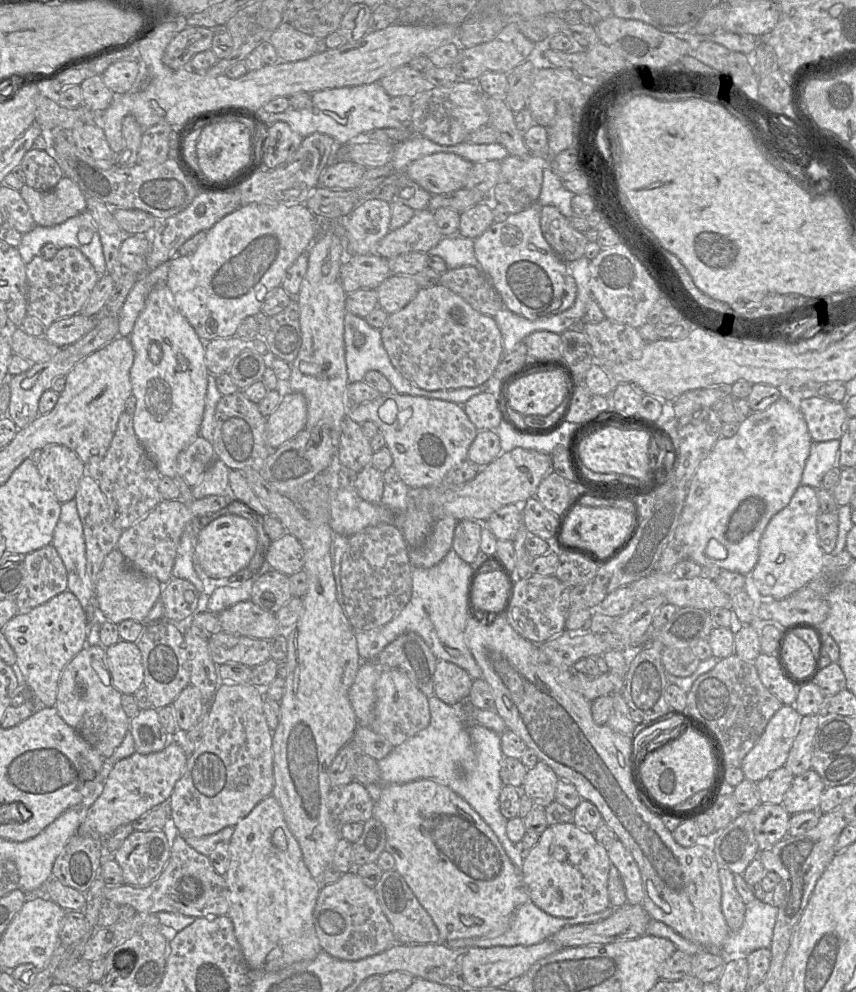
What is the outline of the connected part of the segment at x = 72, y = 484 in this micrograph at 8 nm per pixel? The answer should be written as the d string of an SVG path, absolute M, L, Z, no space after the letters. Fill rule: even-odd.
M53 444L44 448L39 457L32 459L40 476L59 503L63 504L75 498L79 481L86 474L86 464L73 450L60 444Z

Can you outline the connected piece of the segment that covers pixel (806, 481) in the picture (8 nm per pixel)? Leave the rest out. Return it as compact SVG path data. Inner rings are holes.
M840 440L813 442L802 474L801 485L821 488L825 473L837 466Z

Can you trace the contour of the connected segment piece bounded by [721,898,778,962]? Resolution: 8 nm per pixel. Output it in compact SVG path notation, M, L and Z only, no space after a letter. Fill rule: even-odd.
M757 898L747 903L741 928L730 933L721 947L725 962L746 957L759 948L770 948L777 912L777 906Z

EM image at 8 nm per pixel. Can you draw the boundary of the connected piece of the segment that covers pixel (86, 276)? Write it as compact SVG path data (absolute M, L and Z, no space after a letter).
M76 247L60 249L51 259L35 256L26 264L27 315L38 318L45 327L79 314L100 279L88 258Z

